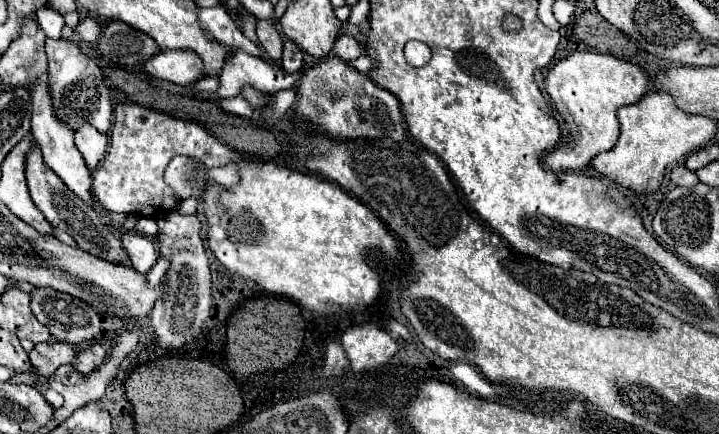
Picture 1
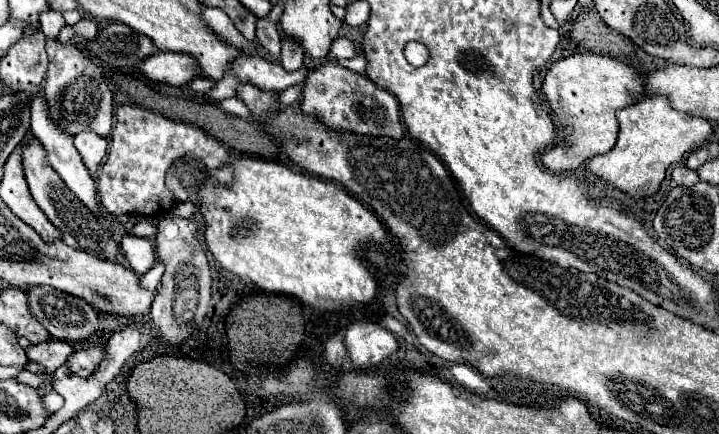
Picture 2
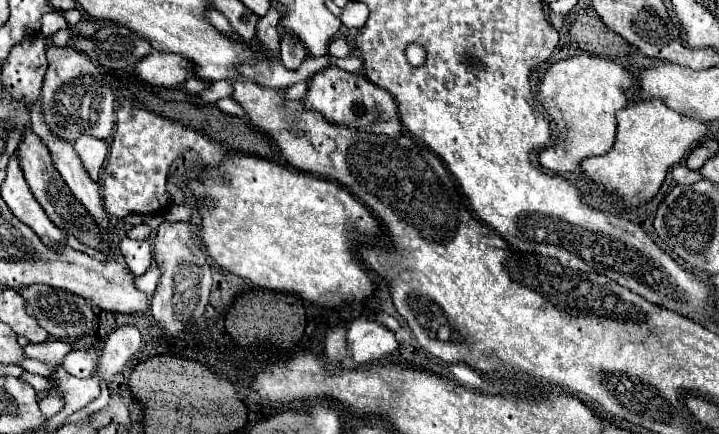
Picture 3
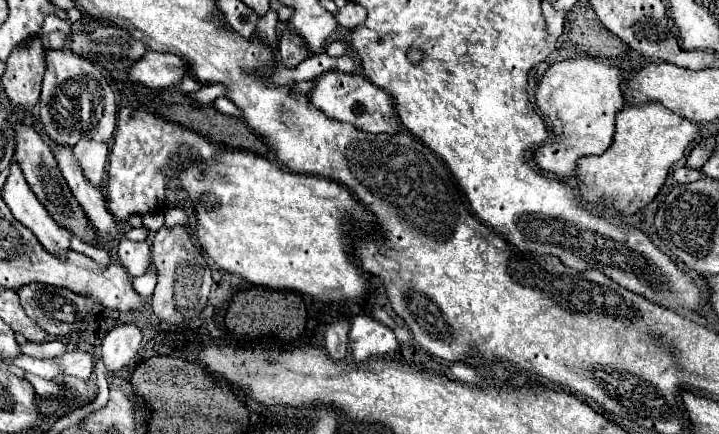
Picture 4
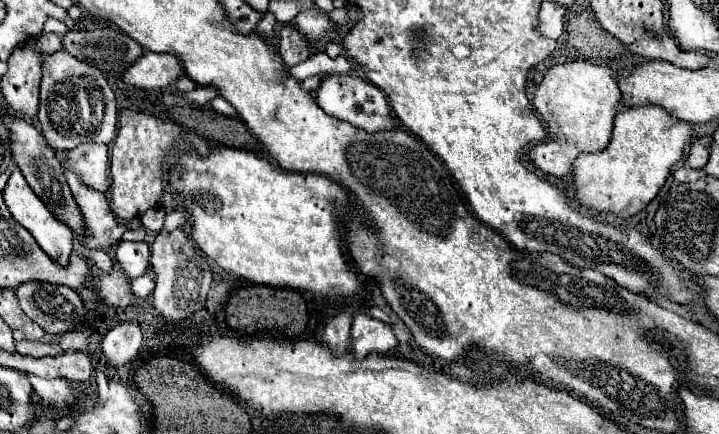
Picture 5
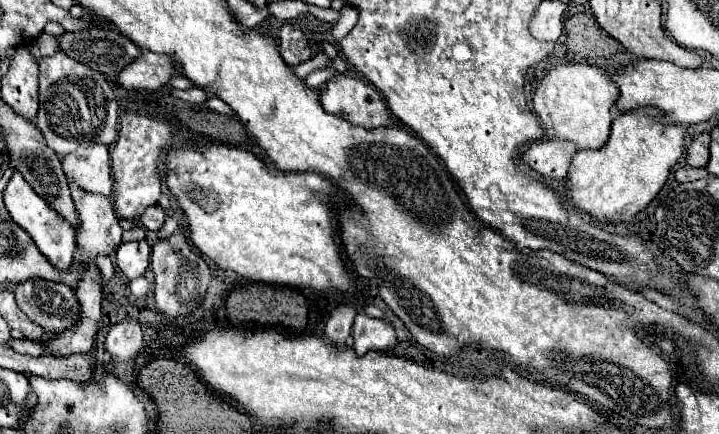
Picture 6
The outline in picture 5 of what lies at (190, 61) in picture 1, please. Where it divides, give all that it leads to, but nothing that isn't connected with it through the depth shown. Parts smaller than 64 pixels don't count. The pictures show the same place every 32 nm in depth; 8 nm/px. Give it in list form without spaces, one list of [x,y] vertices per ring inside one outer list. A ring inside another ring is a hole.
[[[144,50],[140,60],[136,60],[130,68],[124,70],[122,82],[134,88],[156,90],[172,84],[180,74],[184,74],[184,70],[176,56]]]

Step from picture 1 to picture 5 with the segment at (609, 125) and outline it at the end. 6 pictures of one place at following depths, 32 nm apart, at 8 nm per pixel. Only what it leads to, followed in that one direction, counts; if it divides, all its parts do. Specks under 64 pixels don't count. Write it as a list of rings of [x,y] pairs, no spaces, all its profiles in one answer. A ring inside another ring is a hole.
[[[586,60],[558,64],[544,74],[542,84],[534,94],[534,108],[544,122],[546,138],[528,152],[528,160],[542,174],[556,178],[568,176],[576,154],[600,152],[608,146],[614,116],[620,108],[620,90],[614,76],[616,74],[610,68]]]

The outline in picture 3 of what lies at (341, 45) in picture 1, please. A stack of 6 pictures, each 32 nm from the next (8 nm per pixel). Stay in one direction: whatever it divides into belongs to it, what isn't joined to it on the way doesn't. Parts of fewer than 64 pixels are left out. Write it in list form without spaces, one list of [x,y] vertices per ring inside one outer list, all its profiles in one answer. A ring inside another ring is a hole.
[[[340,38],[340,40],[334,40],[334,42],[328,46],[328,54],[330,54],[330,56],[338,56],[338,58],[344,58],[344,56],[352,54],[352,50],[350,50],[348,42],[346,42],[344,38]]]

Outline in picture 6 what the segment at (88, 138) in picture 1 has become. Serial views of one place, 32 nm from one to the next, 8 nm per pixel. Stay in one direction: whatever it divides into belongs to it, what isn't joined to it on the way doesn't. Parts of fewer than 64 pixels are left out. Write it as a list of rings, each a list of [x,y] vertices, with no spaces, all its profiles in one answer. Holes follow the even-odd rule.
[[[94,144],[92,148],[78,148],[64,156],[62,168],[66,178],[72,180],[78,190],[112,198],[114,178],[106,146]]]

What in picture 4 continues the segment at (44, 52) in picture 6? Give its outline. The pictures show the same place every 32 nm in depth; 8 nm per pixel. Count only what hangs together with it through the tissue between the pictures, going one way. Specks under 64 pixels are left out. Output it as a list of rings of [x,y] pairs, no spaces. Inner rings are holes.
[[[50,32],[50,34],[40,36],[40,42],[42,42],[44,50],[64,48],[64,40],[66,40],[66,34],[62,34],[62,32]]]

